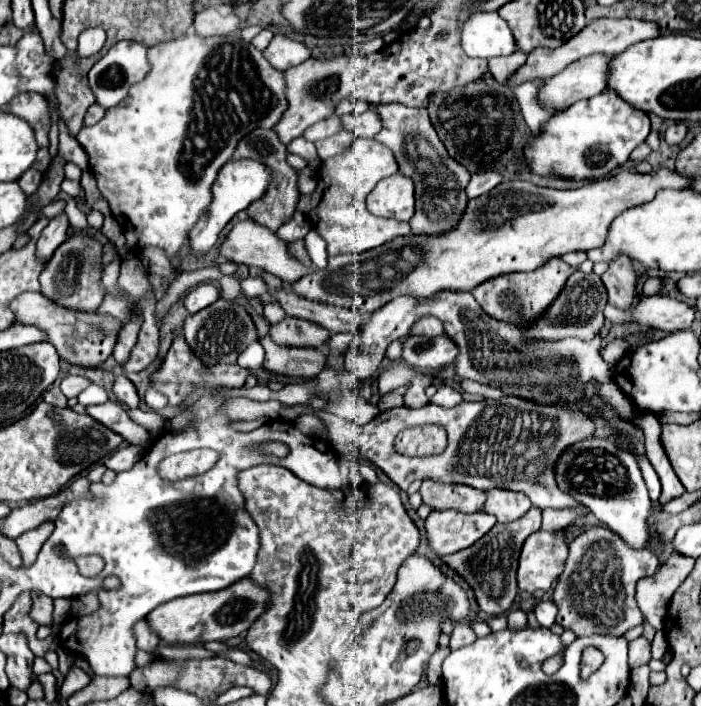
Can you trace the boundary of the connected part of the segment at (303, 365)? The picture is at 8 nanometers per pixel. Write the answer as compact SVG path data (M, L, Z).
M271 336L259 340L265 348L265 364L263 368L273 374L287 374L287 376L317 376L327 358L319 348L281 348L273 344Z

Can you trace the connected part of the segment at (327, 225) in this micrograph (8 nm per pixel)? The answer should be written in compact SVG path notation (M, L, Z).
M355 138L351 148L343 154L327 158L321 170L317 172L317 188L311 196L301 196L299 210L305 212L313 228L327 240L329 256L337 254L361 254L371 248L383 246L397 236L409 234L409 224L401 222L395 224L391 218L373 216L367 206L365 198L371 188L381 180L397 172L397 162L393 152L385 148L385 144L377 142L375 138Z

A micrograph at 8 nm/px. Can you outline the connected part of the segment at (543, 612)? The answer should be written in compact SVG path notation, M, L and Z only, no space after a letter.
M541 600L541 602L535 604L533 614L535 614L535 618L541 626L549 628L555 622L555 616L557 616L557 604L553 600Z

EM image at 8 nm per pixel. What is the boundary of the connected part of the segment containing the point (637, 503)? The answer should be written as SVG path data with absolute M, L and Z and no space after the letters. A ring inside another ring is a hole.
M591 438L569 446L557 462L557 484L577 502L585 504L599 522L617 532L633 550L655 550L651 532L651 498L635 456L609 440Z

